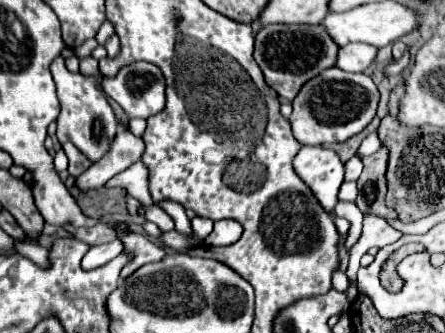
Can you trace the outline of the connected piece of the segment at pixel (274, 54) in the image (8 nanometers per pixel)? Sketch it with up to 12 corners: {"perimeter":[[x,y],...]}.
{"perimeter":[[267,25],[255,61],[267,85],[293,99],[335,65],[321,25]]}

